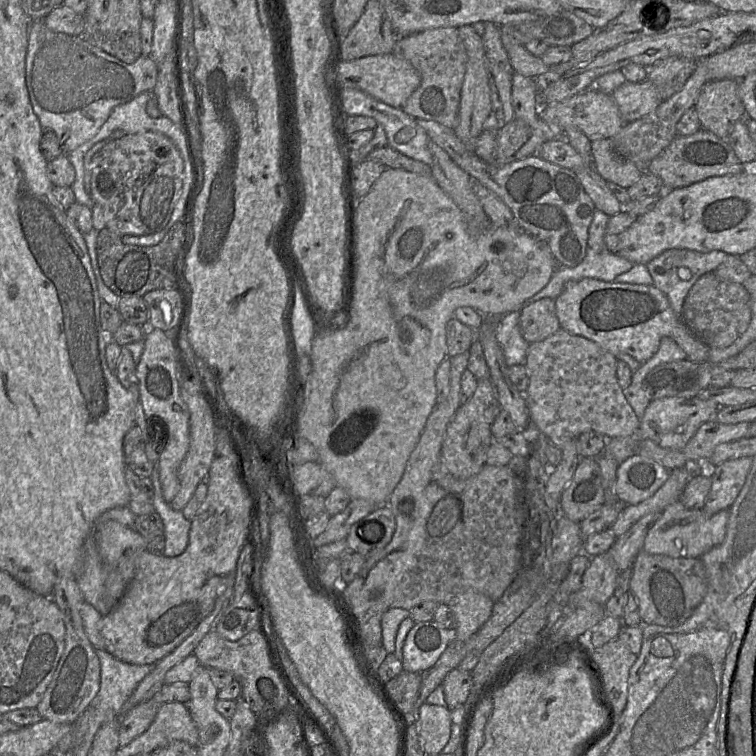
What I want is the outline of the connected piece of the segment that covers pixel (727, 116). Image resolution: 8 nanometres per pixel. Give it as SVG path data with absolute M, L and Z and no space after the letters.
M730 78L704 85L694 105L702 129L727 139L733 124L746 115L738 86L739 80Z

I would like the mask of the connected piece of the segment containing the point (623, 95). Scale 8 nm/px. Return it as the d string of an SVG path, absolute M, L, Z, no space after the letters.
M648 80L625 81L613 91L611 97L618 105L620 114L626 123L650 114L662 102L656 87Z

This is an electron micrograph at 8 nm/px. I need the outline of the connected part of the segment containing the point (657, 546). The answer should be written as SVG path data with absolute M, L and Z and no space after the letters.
M677 499L660 514L647 532L643 550L649 554L661 554L673 558L700 558L711 548L723 542L729 509L706 515L702 509L688 509Z

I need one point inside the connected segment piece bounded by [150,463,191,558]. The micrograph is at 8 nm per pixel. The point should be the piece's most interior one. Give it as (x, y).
(176, 527)

